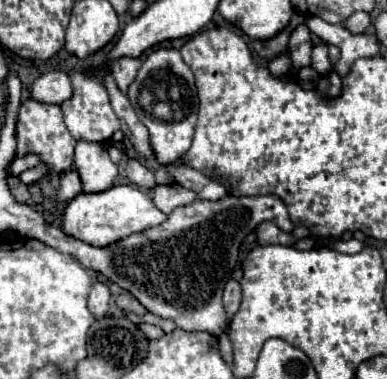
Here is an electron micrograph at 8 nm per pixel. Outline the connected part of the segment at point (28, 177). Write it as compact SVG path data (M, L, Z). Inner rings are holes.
M40 163L38 166L21 173L21 175L18 176L18 179L22 183L28 185L30 183L38 181L39 179L46 176L48 173L48 167L45 164Z

